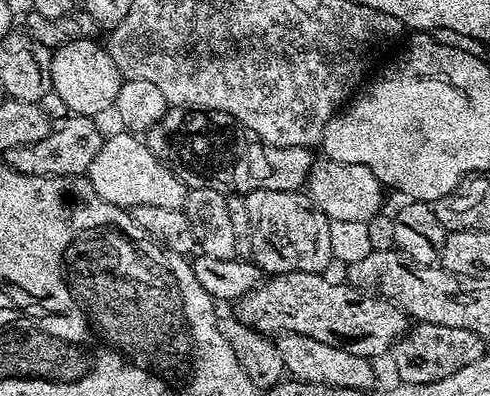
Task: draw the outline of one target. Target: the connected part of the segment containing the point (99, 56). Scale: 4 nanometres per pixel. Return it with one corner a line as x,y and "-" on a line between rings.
96,39
80,40
79,42
67,42
67,46
59,46
52,49
51,58
51,82
53,83
52,92
59,94
63,102
67,102
70,113
78,116
100,117
100,112
105,112
114,107
119,98
119,90
123,83
121,72
115,66
111,58
108,47
104,43
97,44

